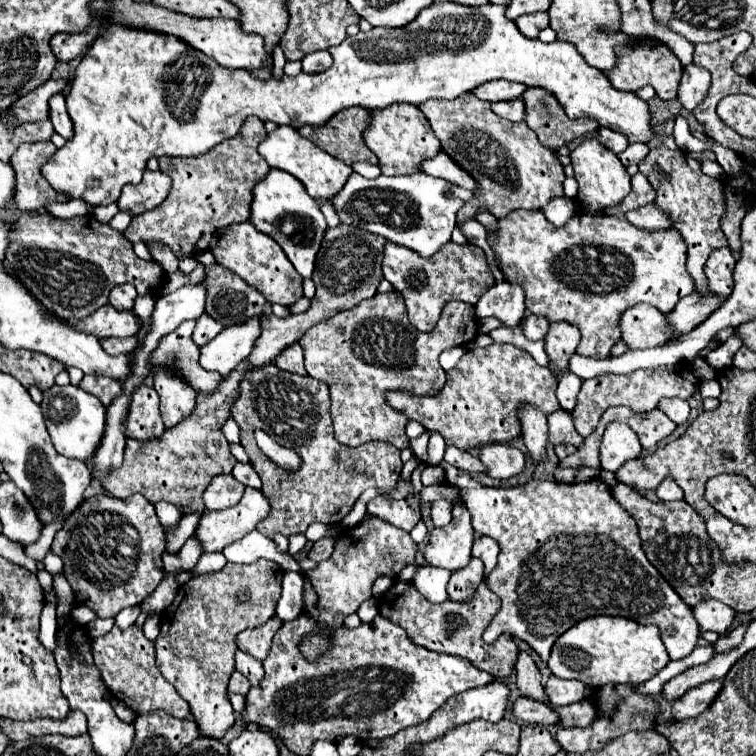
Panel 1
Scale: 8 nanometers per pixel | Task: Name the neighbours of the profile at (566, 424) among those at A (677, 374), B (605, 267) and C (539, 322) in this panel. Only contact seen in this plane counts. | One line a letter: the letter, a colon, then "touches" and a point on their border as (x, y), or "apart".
A: touches (575, 427)
B: apart
C: apart

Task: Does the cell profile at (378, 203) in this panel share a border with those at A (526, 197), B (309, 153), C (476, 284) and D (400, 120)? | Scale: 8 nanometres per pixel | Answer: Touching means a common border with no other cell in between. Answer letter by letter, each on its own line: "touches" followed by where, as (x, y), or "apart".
A: touches (457, 213)
B: touches (339, 191)
C: touches (415, 251)
D: touches (399, 175)

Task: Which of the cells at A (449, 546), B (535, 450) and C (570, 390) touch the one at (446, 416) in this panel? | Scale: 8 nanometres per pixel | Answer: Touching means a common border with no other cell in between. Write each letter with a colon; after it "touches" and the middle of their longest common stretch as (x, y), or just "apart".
A: apart
B: touches (520, 412)
C: touches (556, 390)

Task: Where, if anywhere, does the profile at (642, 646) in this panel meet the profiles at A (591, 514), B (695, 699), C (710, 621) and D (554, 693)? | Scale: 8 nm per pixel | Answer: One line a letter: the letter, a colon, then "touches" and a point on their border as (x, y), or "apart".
A: touches (617, 616)
B: apart
C: apart
D: touches (571, 679)

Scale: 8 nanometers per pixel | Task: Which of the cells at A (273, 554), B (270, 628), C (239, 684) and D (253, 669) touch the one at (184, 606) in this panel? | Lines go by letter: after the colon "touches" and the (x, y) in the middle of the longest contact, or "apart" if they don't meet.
A: touches (256, 560)
B: touches (250, 628)
C: touches (228, 680)
D: touches (234, 659)

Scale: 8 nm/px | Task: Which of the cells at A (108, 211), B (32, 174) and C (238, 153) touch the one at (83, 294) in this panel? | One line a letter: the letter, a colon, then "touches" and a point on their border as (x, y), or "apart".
A: touches (97, 219)
B: touches (33, 211)
C: touches (127, 238)

